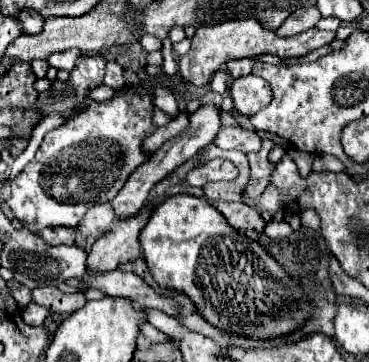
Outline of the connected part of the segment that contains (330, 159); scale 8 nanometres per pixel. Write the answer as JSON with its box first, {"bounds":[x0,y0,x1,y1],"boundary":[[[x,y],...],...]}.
{"bounds":[312,156,344,172],"boundary":[[[316,156],[312,162],[312,170],[322,170],[322,172],[344,172],[342,162],[336,156]]]}

